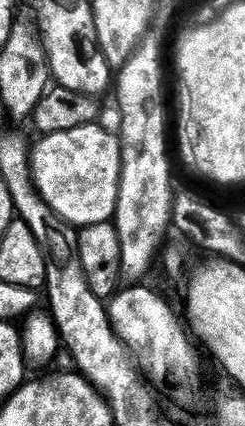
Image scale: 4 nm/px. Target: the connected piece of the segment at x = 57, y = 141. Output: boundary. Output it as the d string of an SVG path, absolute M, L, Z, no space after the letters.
M102 124L82 125L81 127L73 127L73 131L57 131L56 133L48 133L40 136L39 142L34 142L31 151L31 173L35 177L35 185L39 188L39 194L43 196L45 201L53 207L53 211L57 211L57 215L61 215L61 219L65 219L70 225L82 227L85 225L96 225L97 223L105 223L111 221L115 215L117 207L117 199L119 198L119 180L121 179L121 167L123 166L123 146L120 138L115 137L107 129L102 129Z

